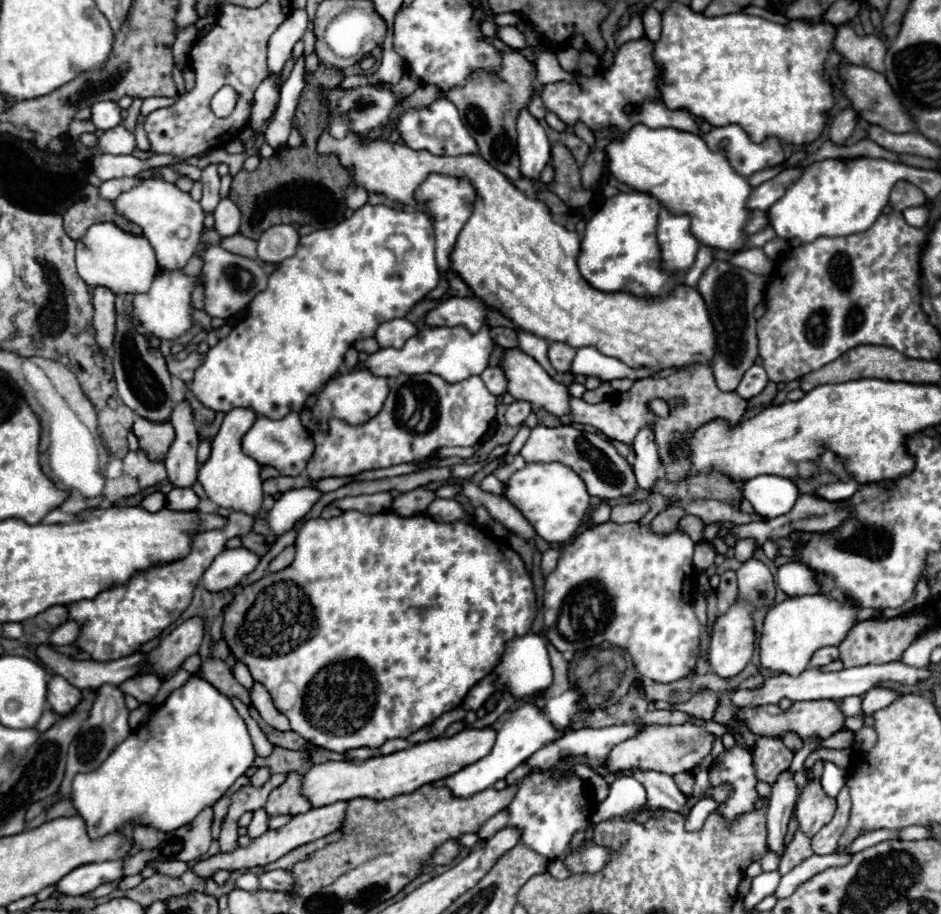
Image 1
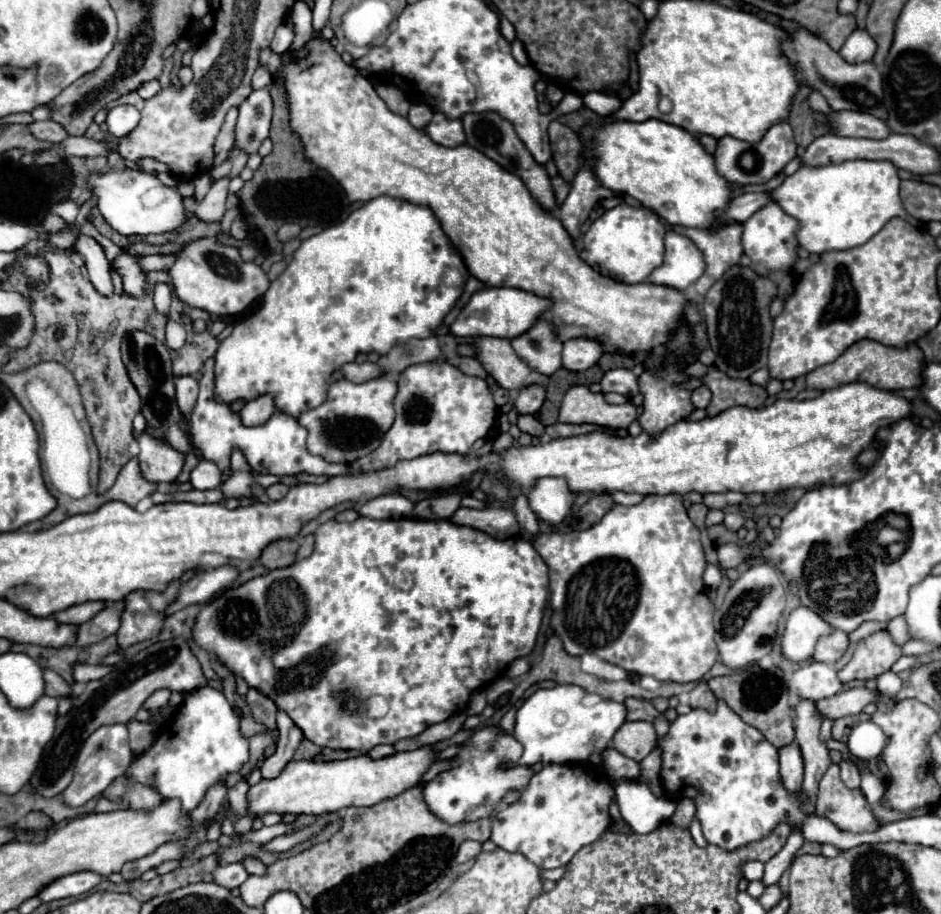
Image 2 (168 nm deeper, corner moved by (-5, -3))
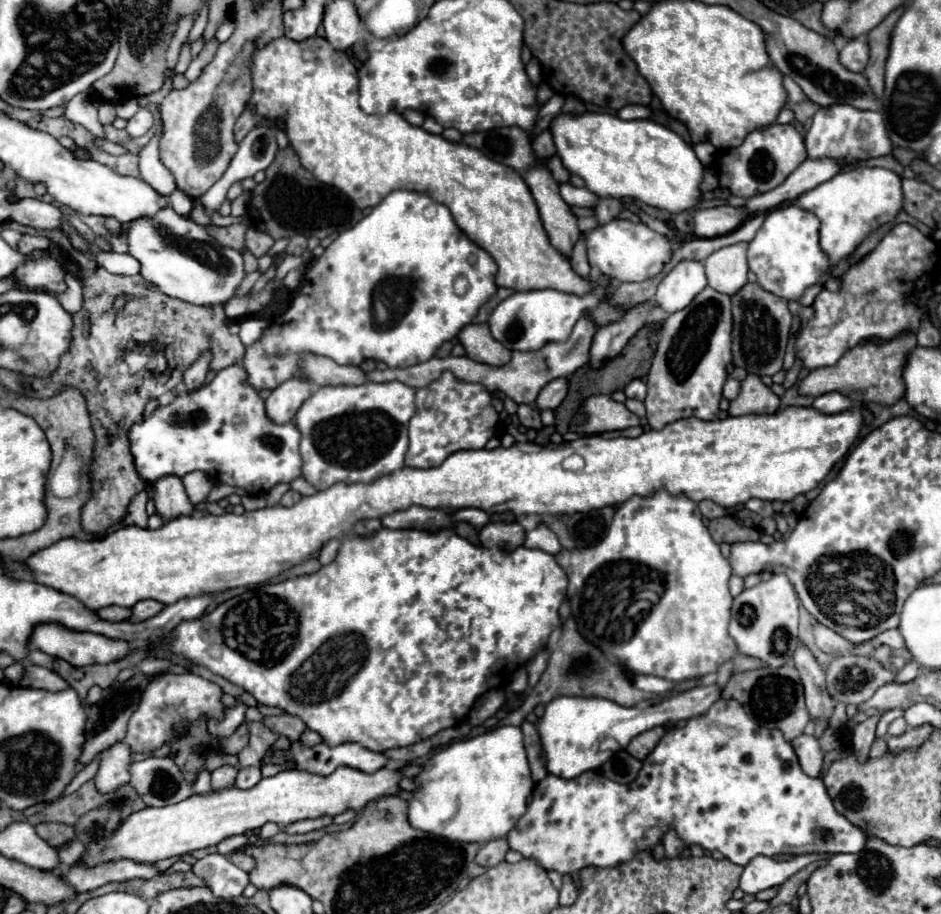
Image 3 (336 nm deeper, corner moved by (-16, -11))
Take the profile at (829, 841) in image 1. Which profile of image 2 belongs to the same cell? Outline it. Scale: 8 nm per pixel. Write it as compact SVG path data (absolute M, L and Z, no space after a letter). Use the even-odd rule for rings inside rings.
M843 759L843 761L839 763L839 767L841 767L841 779L843 779L843 783L845 783L847 787L851 787L851 789L857 789L859 783L861 783L857 765L855 765L851 759Z

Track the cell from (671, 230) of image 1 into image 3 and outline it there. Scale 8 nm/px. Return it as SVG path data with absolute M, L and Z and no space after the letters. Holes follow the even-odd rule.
M682 259L658 285L654 301L666 313L676 313L708 285L704 265L700 261Z

